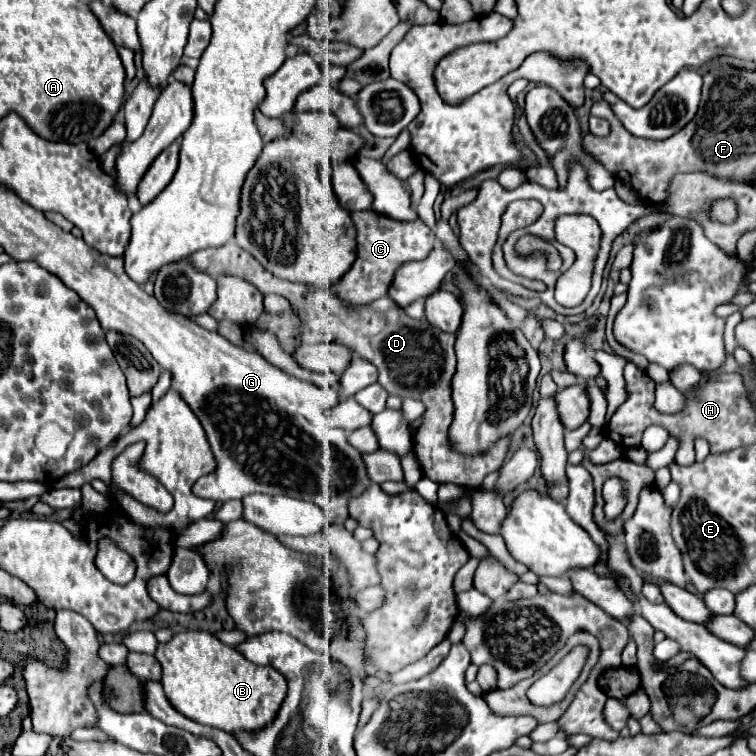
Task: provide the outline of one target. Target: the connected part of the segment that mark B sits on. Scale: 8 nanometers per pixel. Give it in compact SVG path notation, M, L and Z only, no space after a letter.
M184 631L174 635L166 643L158 643L156 659L162 663L162 687L172 707L200 725L216 727L228 733L240 729L242 731L262 729L272 721L272 717L280 709L280 703L286 697L286 679L280 671L276 671L274 667L260 667L250 663L234 647L224 645L208 631Z

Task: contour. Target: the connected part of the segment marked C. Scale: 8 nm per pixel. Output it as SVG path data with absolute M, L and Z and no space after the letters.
M352 211L350 215L358 233L356 261L352 269L332 287L332 291L348 303L364 305L368 301L374 301L386 295L392 283L392 275L402 263L424 259L432 251L436 235L422 219L404 223L404 221L392 221L388 217L380 217L374 211Z

